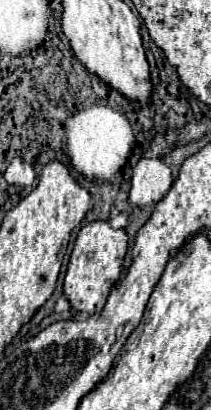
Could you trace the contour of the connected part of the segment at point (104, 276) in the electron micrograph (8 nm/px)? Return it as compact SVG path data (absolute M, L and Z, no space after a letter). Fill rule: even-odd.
M92 221L80 229L64 277L64 293L78 313L92 315L102 311L112 287L120 281L120 275L124 271L126 251L128 251L126 231L112 229L108 221Z

